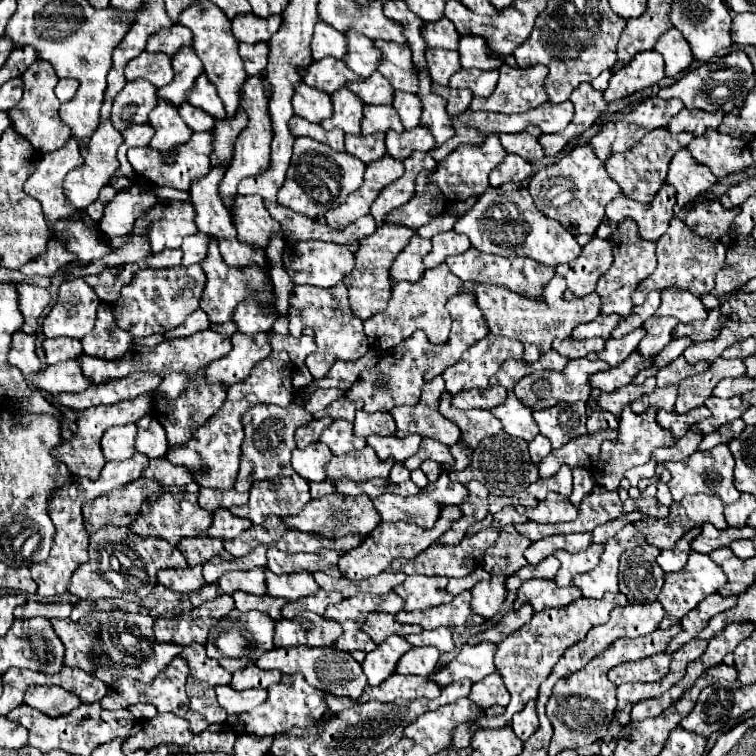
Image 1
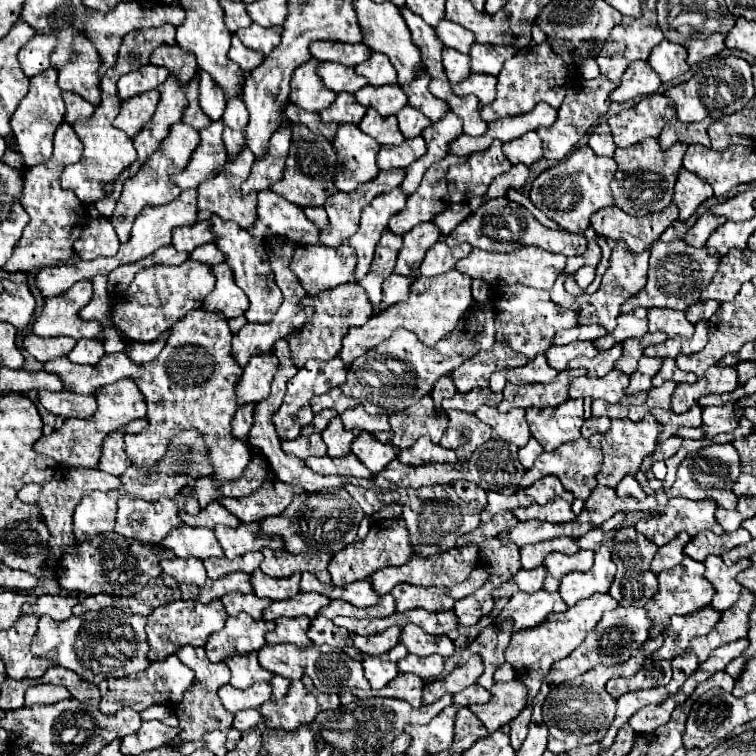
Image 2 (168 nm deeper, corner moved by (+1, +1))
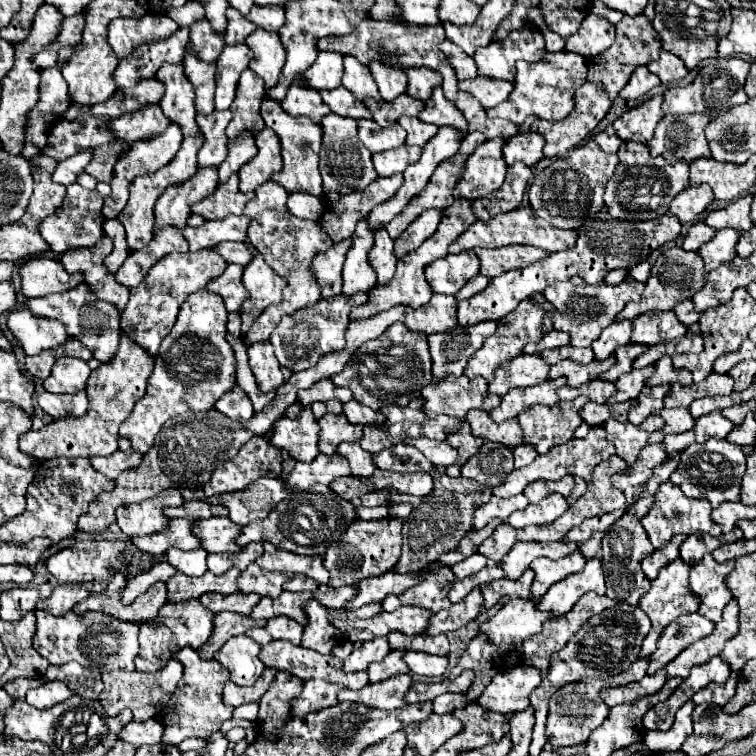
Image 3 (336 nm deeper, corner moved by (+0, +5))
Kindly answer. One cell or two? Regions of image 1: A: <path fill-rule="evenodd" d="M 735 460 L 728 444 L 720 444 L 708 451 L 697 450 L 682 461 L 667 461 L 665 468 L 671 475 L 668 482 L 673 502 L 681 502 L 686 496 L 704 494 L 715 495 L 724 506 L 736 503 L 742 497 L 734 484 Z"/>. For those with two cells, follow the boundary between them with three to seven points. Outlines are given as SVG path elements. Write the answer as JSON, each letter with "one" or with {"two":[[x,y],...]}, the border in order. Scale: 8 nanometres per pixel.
{"A":"one"}

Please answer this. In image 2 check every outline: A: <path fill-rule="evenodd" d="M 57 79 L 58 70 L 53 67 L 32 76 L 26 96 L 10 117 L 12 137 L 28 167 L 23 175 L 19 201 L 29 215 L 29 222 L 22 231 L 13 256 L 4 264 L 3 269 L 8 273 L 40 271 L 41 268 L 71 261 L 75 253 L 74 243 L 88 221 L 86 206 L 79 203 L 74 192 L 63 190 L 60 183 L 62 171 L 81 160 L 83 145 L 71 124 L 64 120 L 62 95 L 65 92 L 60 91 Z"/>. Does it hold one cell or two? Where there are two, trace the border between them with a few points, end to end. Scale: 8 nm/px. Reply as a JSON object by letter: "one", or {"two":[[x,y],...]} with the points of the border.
{"A":{"two":[[64,120],[54,132],[50,157],[46,161],[28,168]]}}

